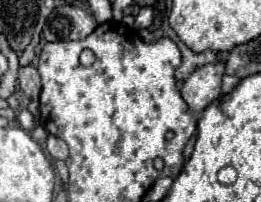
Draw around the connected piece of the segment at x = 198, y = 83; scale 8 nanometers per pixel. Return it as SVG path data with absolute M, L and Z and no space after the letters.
M224 62L206 64L194 70L194 74L184 82L180 94L194 114L200 114L208 104L212 104L220 96L224 70L226 70Z

